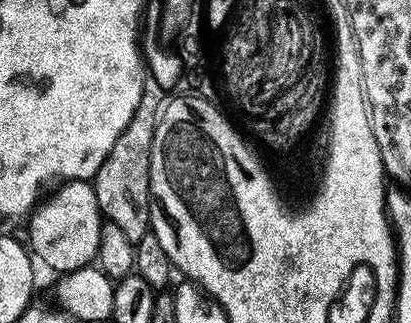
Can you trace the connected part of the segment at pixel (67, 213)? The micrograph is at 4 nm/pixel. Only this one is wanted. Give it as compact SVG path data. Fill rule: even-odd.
M90 180L63 181L55 191L52 197L44 196L35 206L27 233L31 236L30 252L49 268L56 269L56 274L64 275L90 266L98 258L105 218L99 211L95 187Z

